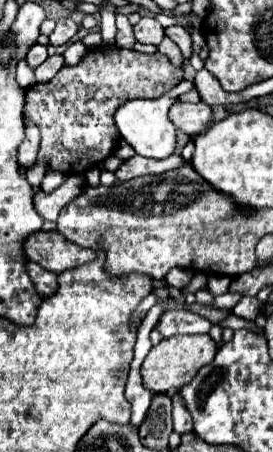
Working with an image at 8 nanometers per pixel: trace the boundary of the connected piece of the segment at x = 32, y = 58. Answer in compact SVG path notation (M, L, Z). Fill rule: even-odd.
M34 44L34 46L28 50L28 54L26 54L26 62L28 62L28 66L32 66L32 68L38 68L46 58L48 58L48 50L46 50L46 46L42 46L42 44Z

